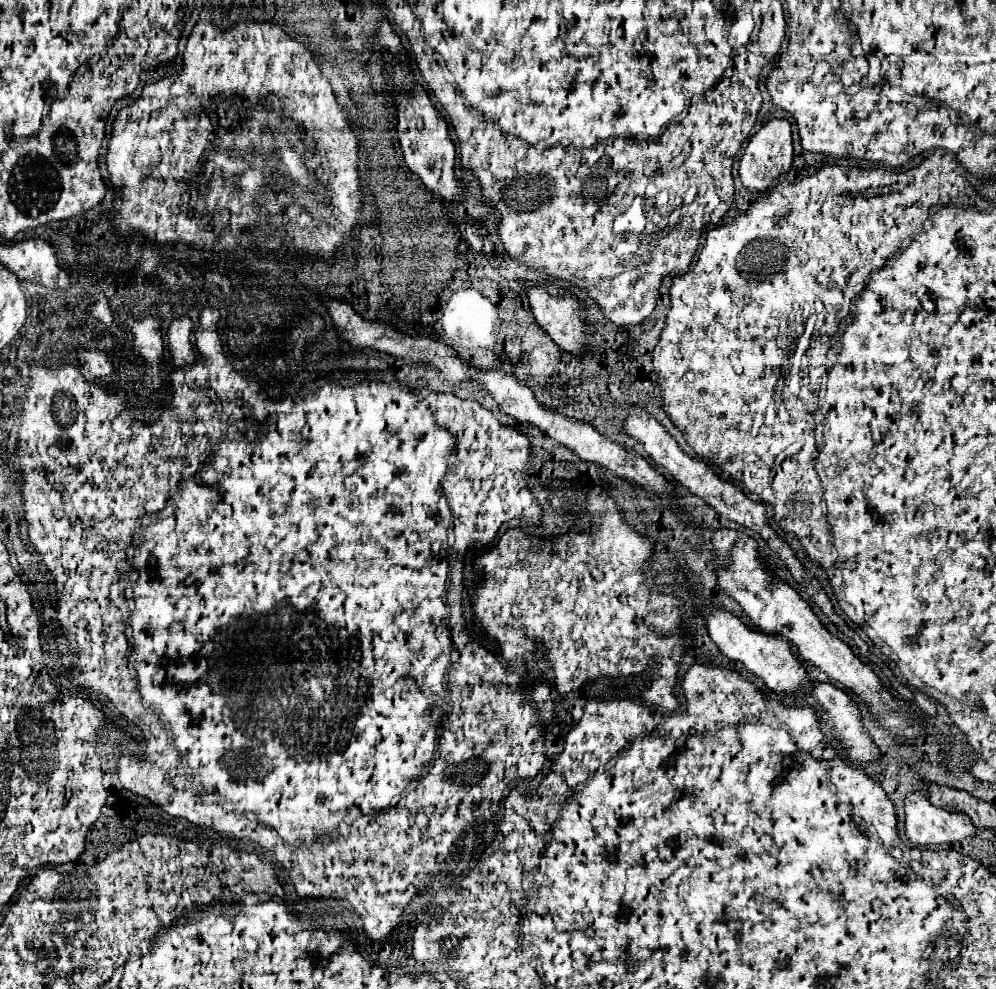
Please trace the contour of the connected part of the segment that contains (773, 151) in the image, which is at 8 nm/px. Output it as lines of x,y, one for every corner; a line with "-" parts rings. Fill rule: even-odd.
774,118
766,122
754,136
750,136
750,142
740,158
740,180
748,190
756,192
768,192
778,184
778,178
792,168
792,126
784,118

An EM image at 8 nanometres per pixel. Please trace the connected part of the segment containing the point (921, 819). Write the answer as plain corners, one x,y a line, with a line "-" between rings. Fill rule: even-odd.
914,790
908,792
904,798
904,816
906,816
906,834
914,840
916,846
938,846
938,844
950,844
956,840
964,840
968,836
976,834
976,828
964,812
950,812
944,806
934,806
928,798
928,792

